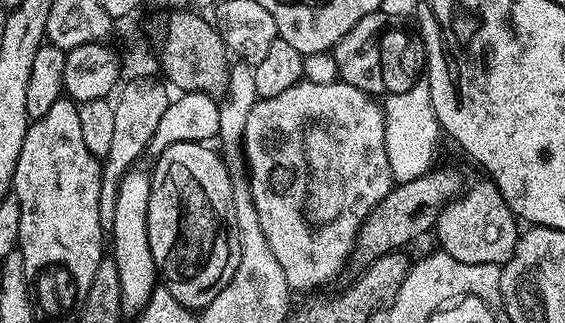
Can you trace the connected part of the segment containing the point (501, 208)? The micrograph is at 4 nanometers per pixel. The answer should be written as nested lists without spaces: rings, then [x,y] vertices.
[[[489,181],[474,183],[465,188],[457,199],[440,213],[436,224],[437,246],[448,257],[468,265],[504,264],[510,260],[518,244],[519,220],[508,209],[496,184]]]

